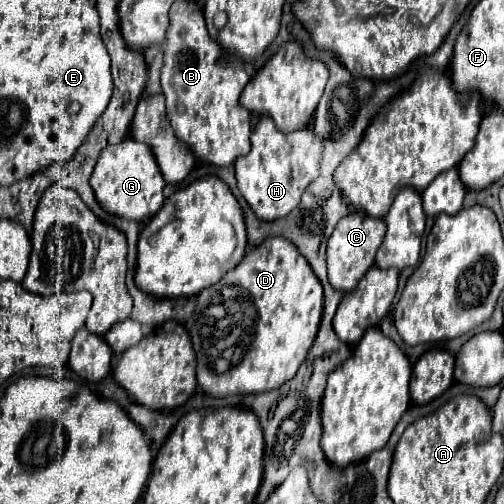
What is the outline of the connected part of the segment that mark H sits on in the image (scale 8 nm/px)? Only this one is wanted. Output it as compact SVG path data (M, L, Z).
M268 116L260 118L256 128L252 130L250 140L252 150L234 162L238 190L260 220L272 222L276 218L286 218L294 208L300 206L300 198L308 184L318 178L324 142L312 128L284 134Z

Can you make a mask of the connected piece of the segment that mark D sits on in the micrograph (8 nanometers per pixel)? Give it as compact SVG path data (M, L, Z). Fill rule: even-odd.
M266 238L266 242L250 250L220 282L198 294L198 304L188 332L196 350L200 388L210 396L222 398L230 394L268 392L292 380L316 338L322 306L322 284L312 272L308 260L296 250L296 246L292 246L292 242L284 238Z

